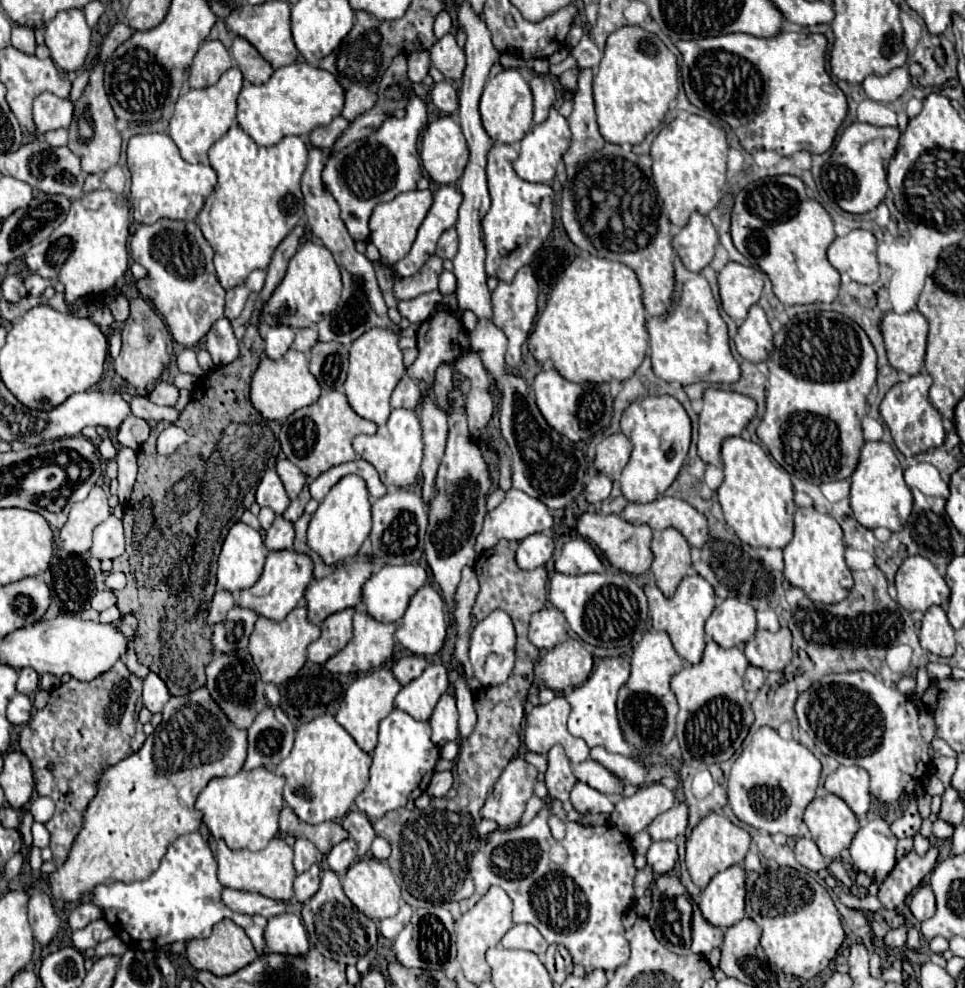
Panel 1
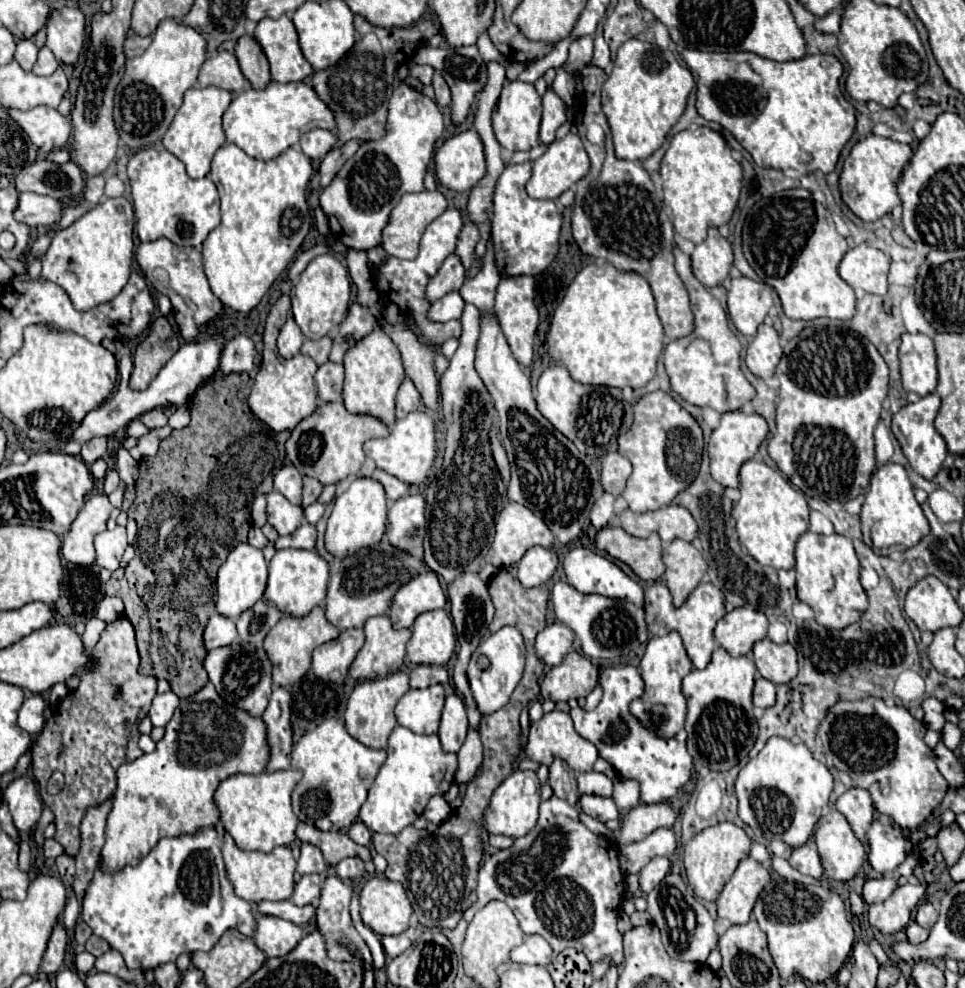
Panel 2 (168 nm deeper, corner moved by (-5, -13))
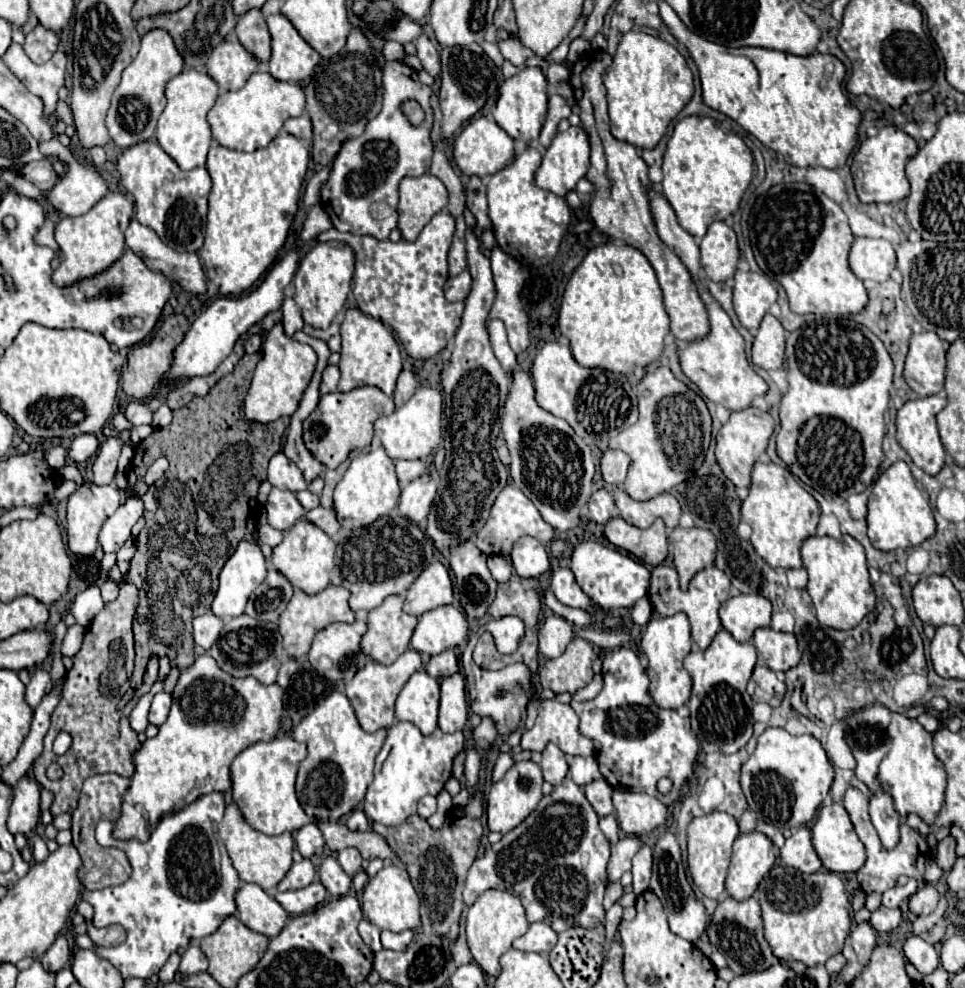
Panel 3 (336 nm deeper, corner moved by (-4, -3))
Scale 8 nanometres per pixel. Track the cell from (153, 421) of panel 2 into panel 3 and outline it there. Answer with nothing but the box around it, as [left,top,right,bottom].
[123,400,153,426]

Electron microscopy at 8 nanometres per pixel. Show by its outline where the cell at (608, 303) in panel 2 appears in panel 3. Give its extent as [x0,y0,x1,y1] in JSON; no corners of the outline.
[559,242,669,374]

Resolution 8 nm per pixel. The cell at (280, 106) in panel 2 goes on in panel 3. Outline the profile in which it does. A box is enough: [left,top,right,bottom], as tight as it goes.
[207,72,305,152]

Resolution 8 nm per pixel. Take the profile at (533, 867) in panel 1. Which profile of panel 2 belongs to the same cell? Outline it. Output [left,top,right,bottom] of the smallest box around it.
[464,796,624,966]

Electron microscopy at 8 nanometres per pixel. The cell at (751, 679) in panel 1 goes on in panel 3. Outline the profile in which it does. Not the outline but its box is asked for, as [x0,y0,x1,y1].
[747,664,785,708]

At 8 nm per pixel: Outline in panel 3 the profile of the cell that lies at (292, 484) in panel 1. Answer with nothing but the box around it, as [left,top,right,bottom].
[267,452,307,492]

